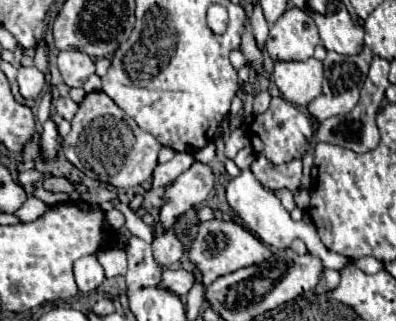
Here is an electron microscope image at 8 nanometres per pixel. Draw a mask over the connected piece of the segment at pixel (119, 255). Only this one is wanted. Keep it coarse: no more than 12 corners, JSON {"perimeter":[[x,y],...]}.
{"perimeter":[[108,248],[97,254],[106,277],[126,274],[124,250]]}

